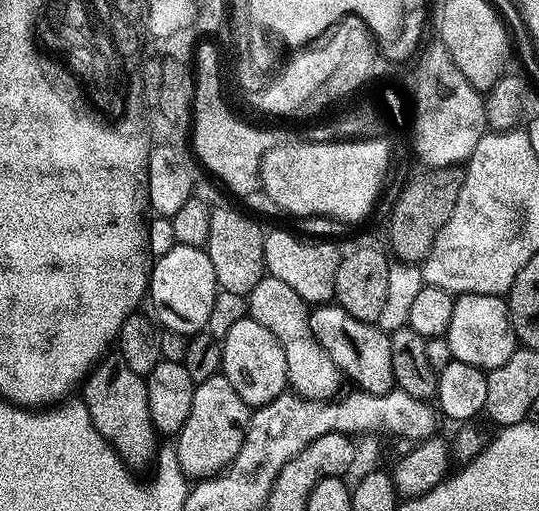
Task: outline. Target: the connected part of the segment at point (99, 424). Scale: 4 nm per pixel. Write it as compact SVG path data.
M108 353L89 370L83 380L82 401L94 421L98 433L133 469L153 462L158 454L158 432L150 417L150 401L145 376L134 373L119 354Z

